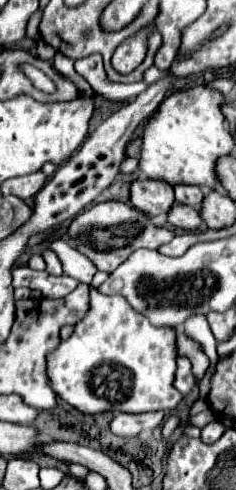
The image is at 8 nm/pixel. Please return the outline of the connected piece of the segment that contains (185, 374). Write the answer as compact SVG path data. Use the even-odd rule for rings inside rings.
M185 356L177 358L177 376L175 376L175 388L183 394L189 394L191 388L197 384L193 370L191 370L191 360Z

